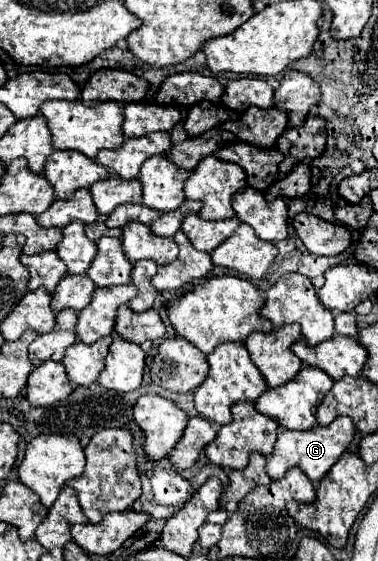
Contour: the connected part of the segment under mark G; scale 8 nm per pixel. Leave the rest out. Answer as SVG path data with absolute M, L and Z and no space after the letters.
M337 416L337 420L333 420L329 426L315 426L311 430L303 430L303 432L299 432L299 430L295 430L295 432L283 430L277 436L273 452L267 456L265 472L269 474L271 480L277 480L289 468L297 466L313 482L319 482L331 470L331 466L337 462L337 458L347 450L347 446L351 444L353 436L355 436L355 426L353 426L353 420L349 416Z

